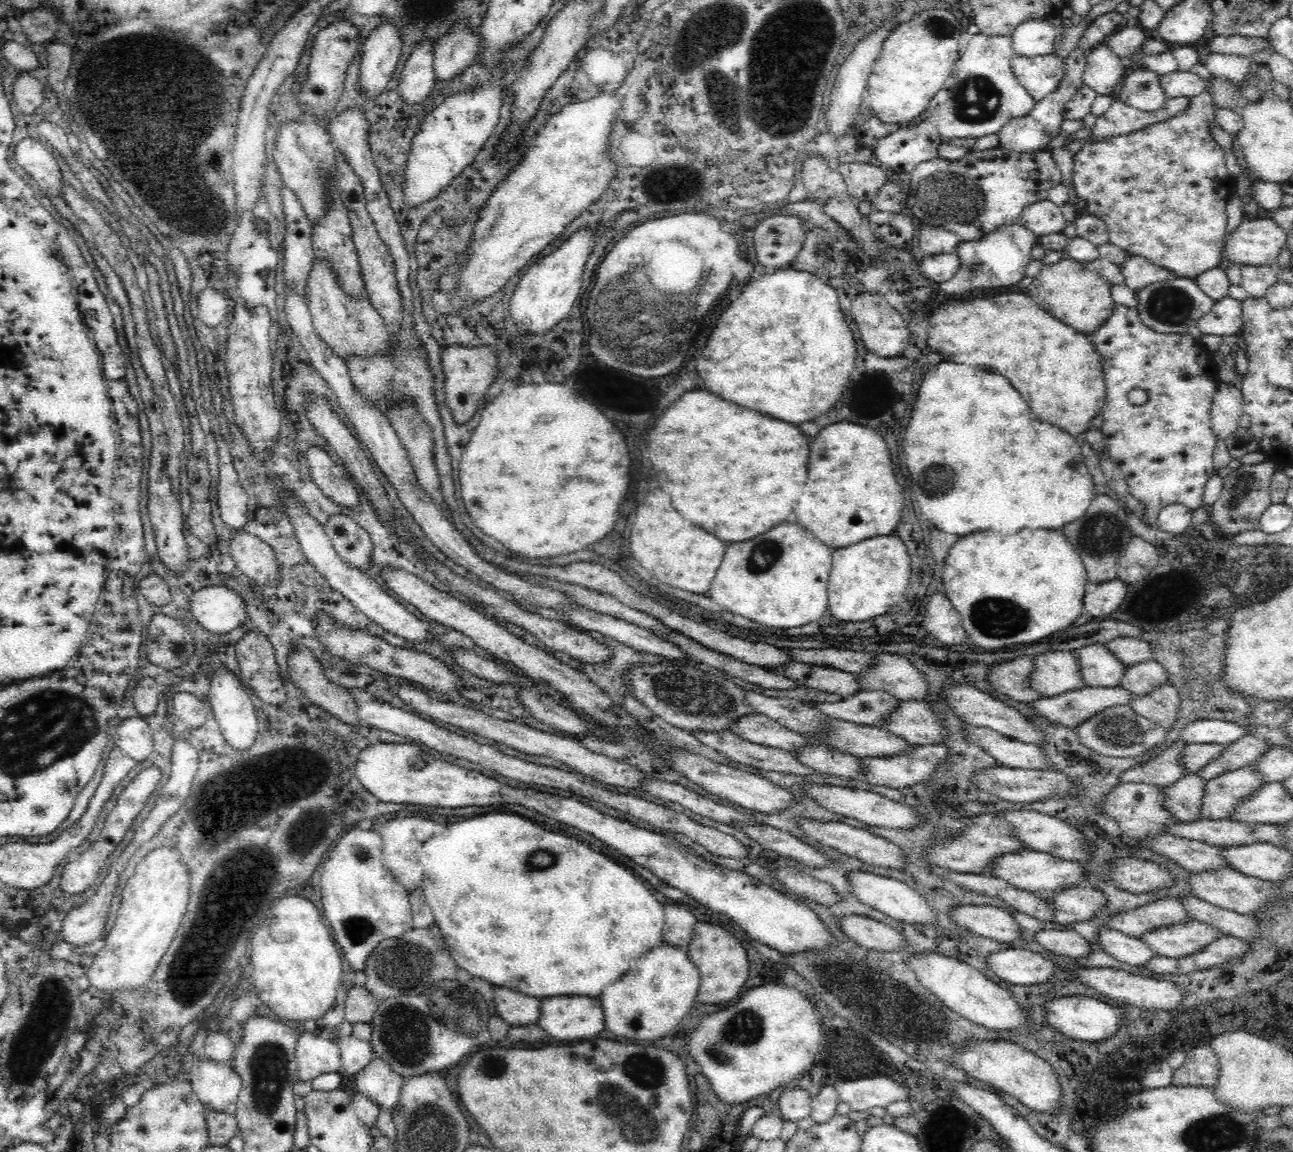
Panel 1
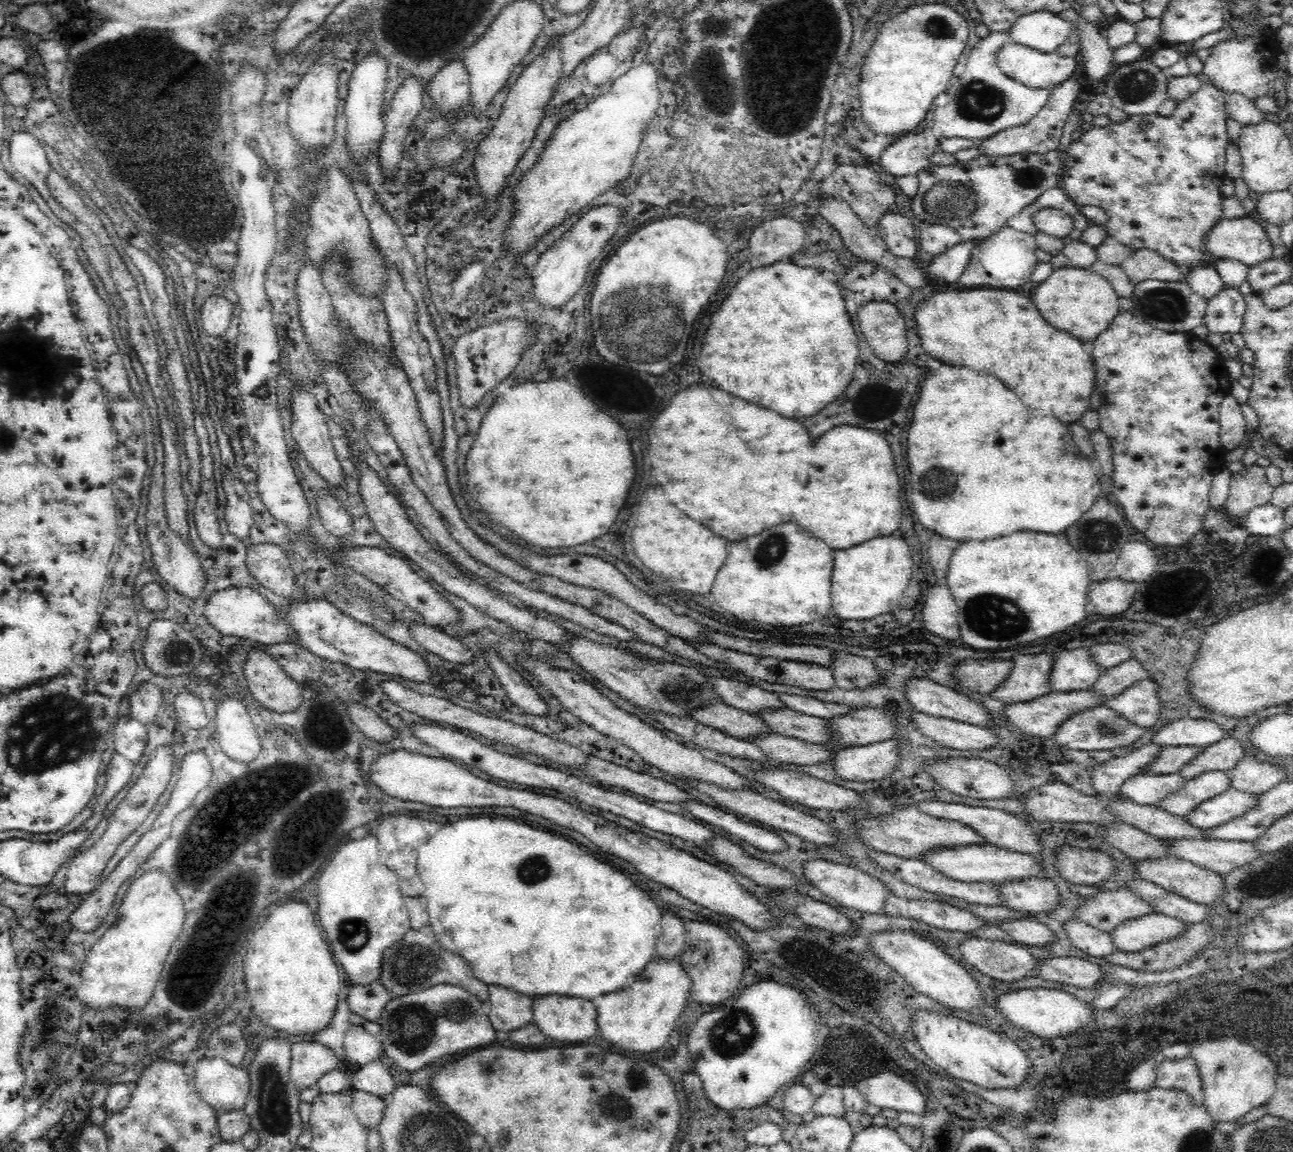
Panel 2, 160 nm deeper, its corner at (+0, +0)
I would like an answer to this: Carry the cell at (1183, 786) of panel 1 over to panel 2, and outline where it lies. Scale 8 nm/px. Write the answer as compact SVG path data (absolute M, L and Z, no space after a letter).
M1180 773L1136 774L1136 776L1130 776L1122 782L1119 793L1135 804L1156 807L1163 798L1177 792L1184 782Z

